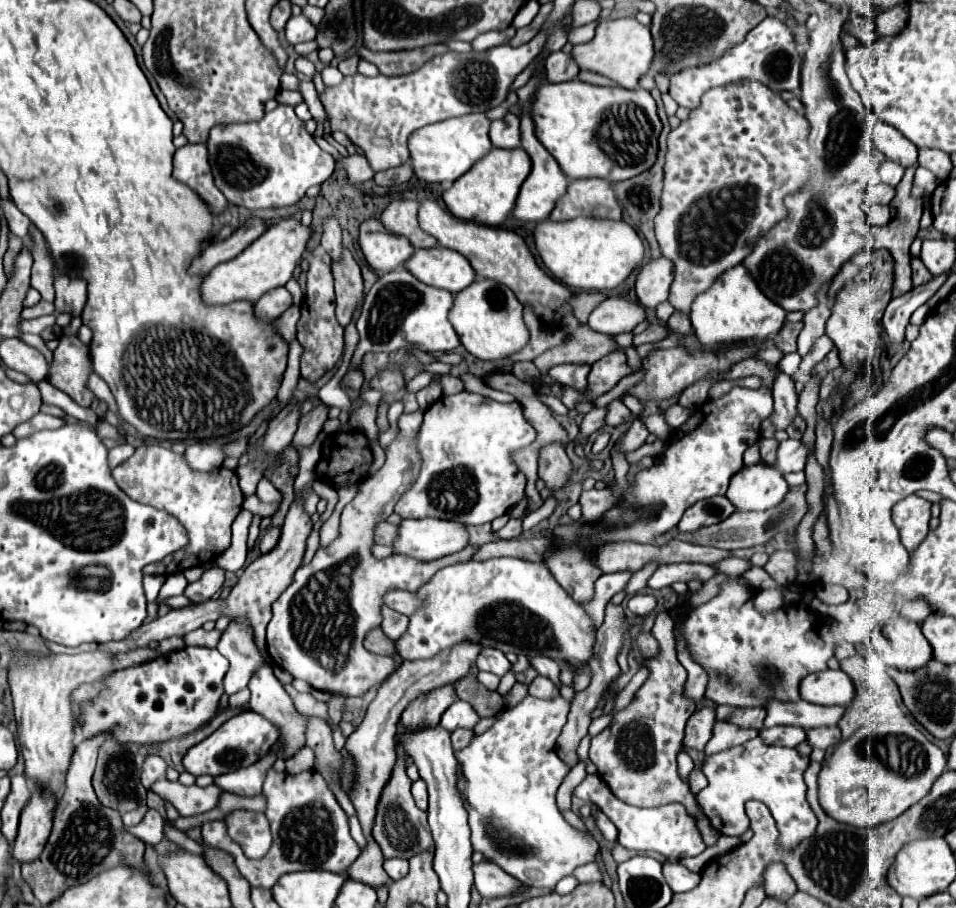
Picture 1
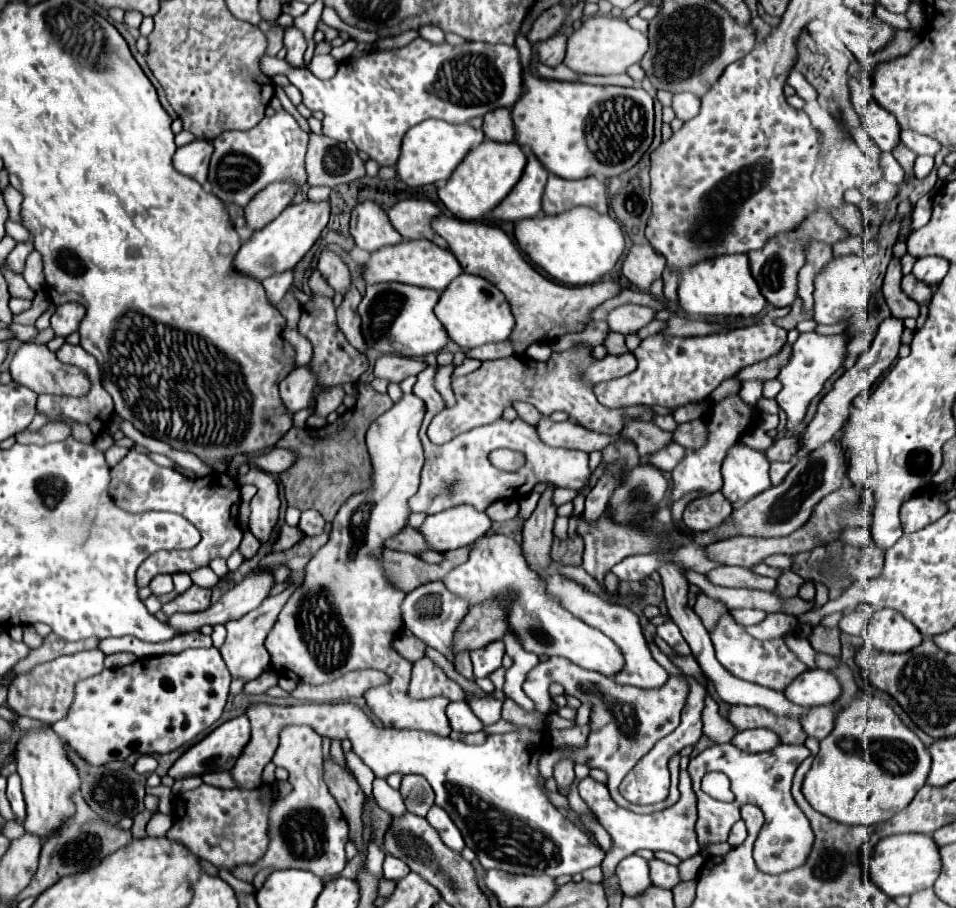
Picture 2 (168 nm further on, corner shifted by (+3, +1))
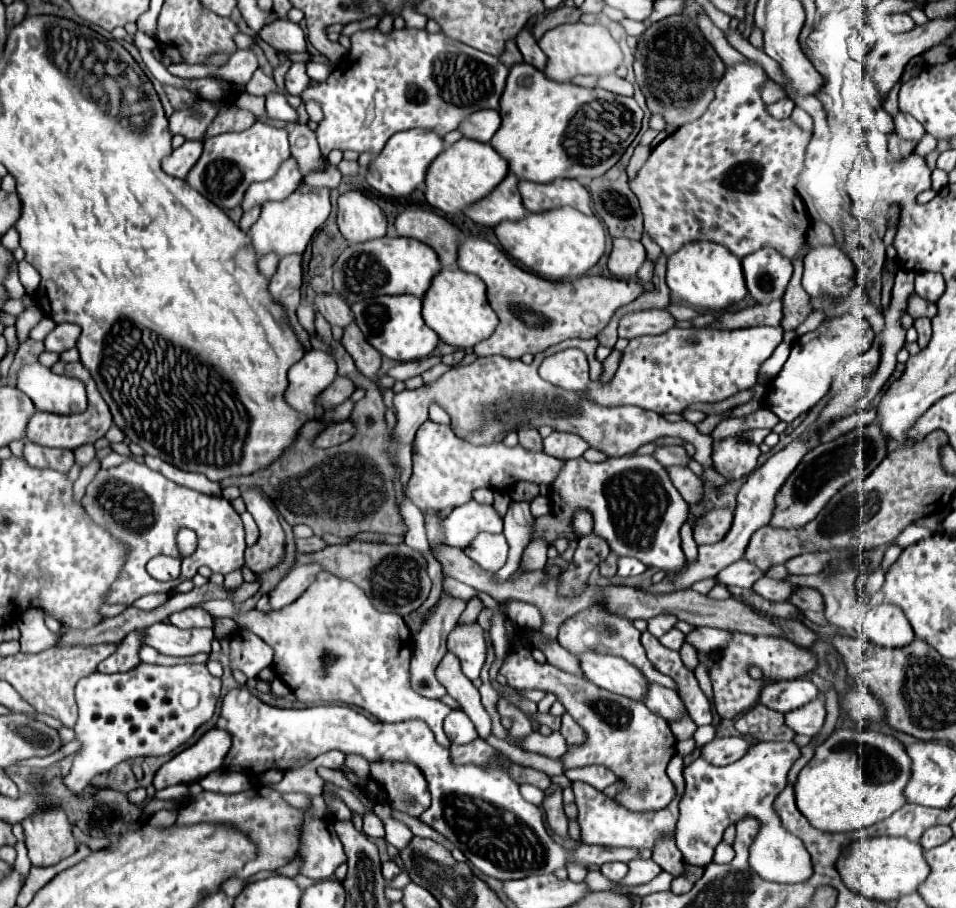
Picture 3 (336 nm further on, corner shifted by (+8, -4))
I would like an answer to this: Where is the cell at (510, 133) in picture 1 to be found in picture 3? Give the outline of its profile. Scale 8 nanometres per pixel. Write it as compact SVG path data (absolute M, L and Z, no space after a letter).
M483 109L483 111L471 113L469 117L465 117L459 123L457 131L461 131L463 137L467 137L467 139L489 143L489 139L495 135L495 131L499 129L499 125L501 125L499 113L491 111L491 109Z

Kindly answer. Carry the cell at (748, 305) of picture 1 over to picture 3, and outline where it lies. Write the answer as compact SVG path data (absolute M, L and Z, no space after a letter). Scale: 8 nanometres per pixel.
M691 241L667 257L667 285L685 303L697 309L721 311L747 295L741 261L727 247L713 241Z

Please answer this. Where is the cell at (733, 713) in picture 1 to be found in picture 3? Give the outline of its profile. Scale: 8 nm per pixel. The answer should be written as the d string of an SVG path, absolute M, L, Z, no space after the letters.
M761 703L743 713L735 721L735 729L741 735L749 735L757 741L791 741L795 737L795 733L785 727L783 713L771 711Z

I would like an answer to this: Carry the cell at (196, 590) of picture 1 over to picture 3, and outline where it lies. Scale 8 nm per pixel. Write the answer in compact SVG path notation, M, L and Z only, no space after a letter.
M183 609L183 611L177 611L169 617L169 621L175 625L175 627L181 627L181 629L193 629L193 627L213 627L213 617L209 613L203 613L201 609Z

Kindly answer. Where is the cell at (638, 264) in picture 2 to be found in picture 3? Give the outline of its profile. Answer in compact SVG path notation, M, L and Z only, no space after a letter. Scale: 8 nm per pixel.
M613 237L607 267L615 277L619 279L635 277L643 261L645 261L645 247L641 245L641 241L633 241L627 237Z

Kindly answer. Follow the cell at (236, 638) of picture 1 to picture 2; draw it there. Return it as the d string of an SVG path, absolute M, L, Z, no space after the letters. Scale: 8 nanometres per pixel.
M290 586L288 590L284 590L282 594L276 594L276 596L270 596L268 600L264 600L264 604L260 608L256 608L256 612L248 612L248 616L240 618L240 620L230 620L226 622L226 630L228 630L228 636L224 640L224 644L220 646L220 654L232 674L232 678L240 678L244 682L250 682L254 678L258 678L268 666L270 666L270 654L266 652L264 648L264 640L268 636L268 632L272 630L274 622L276 622L276 616L280 612L280 608L286 604L288 596L292 594L292 588Z

